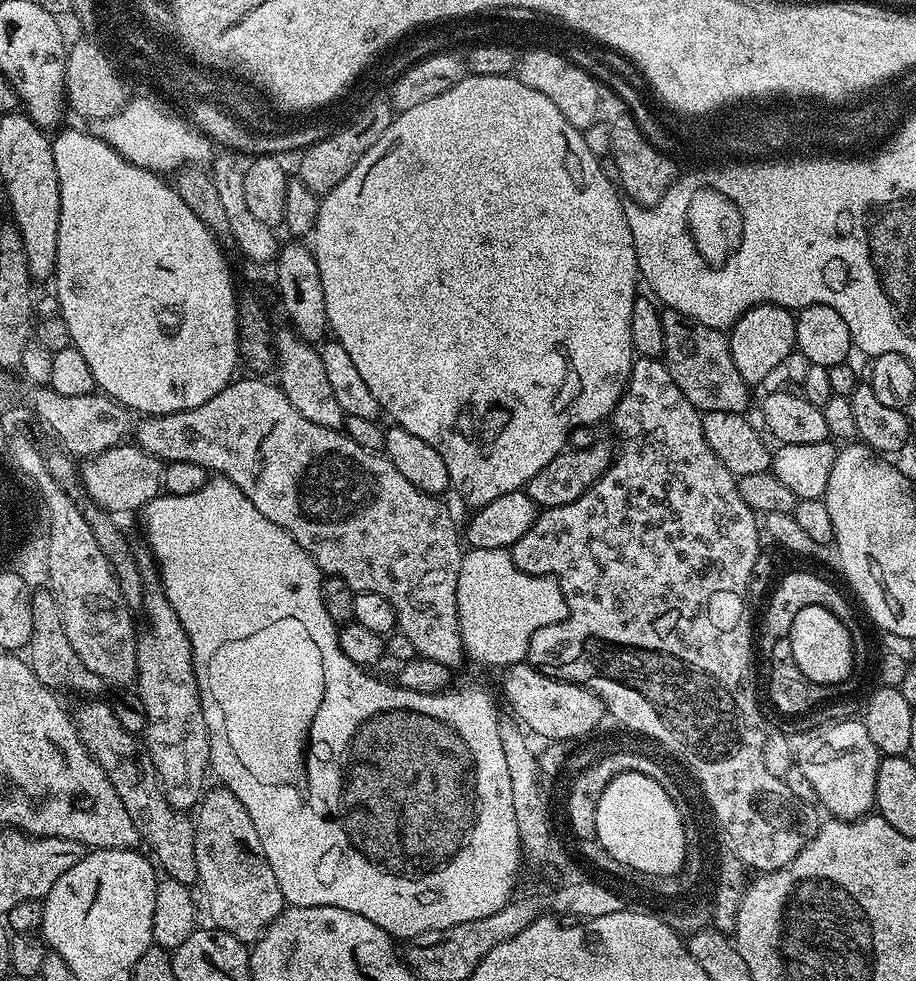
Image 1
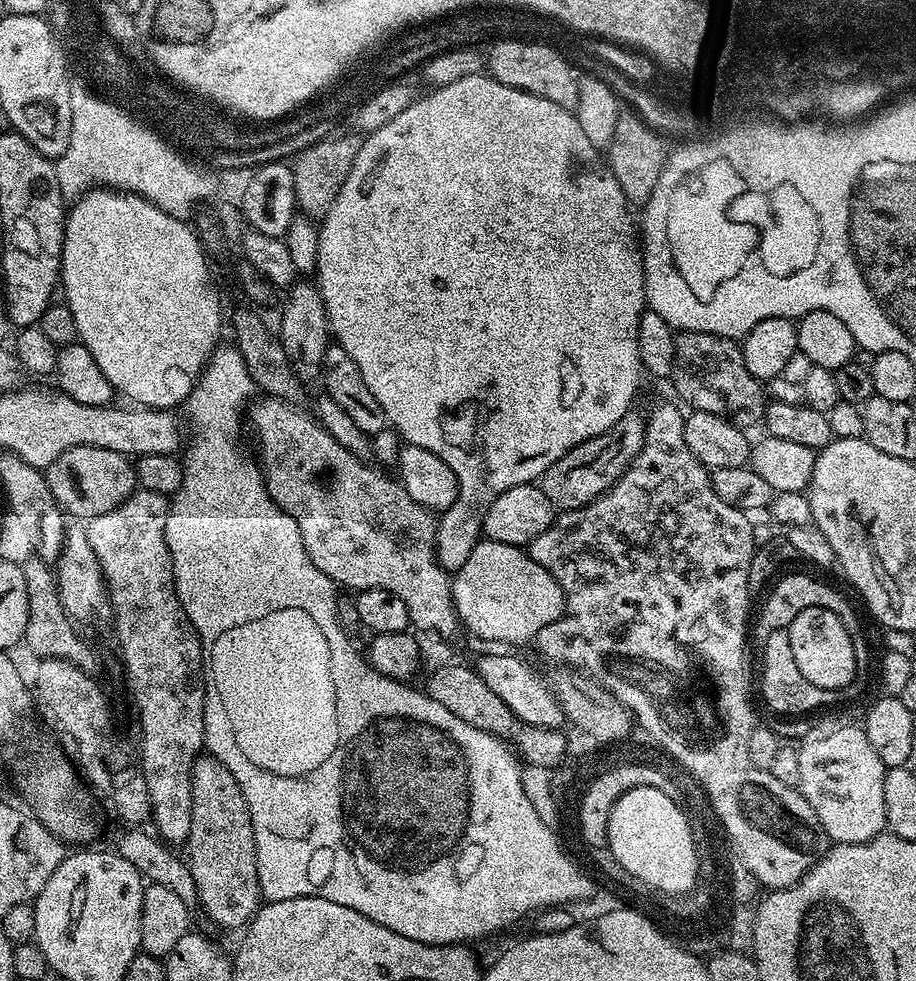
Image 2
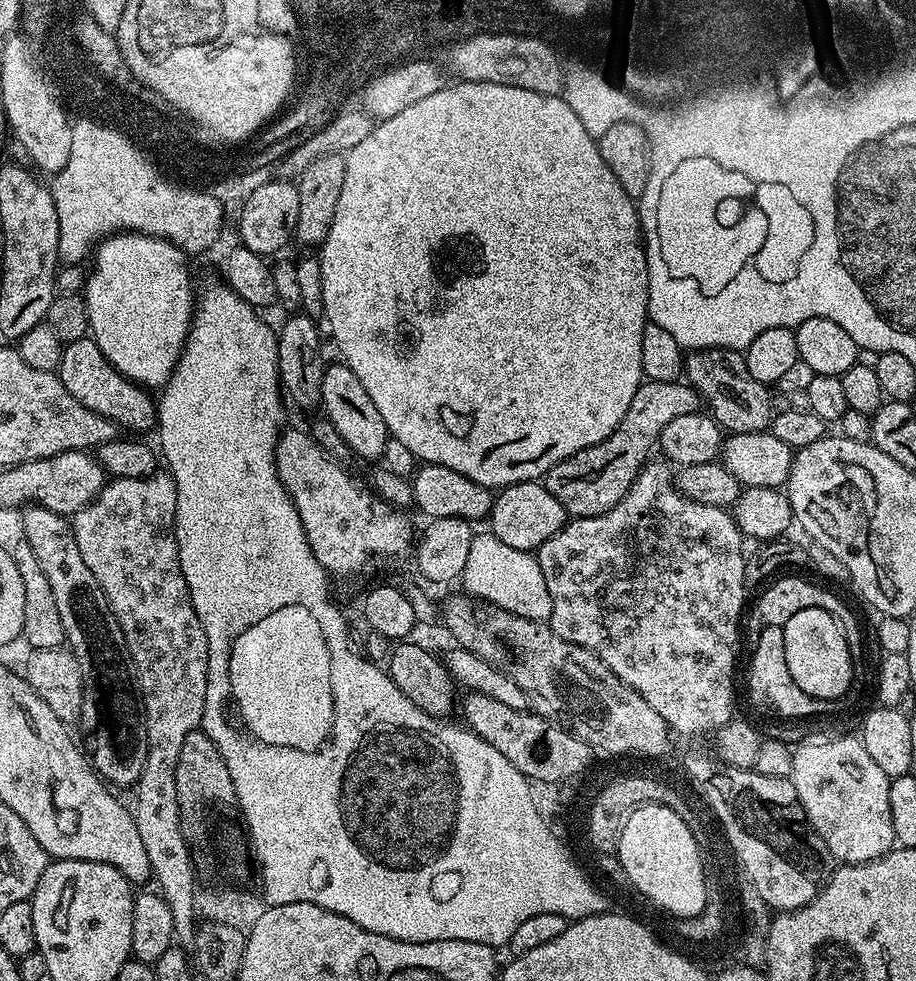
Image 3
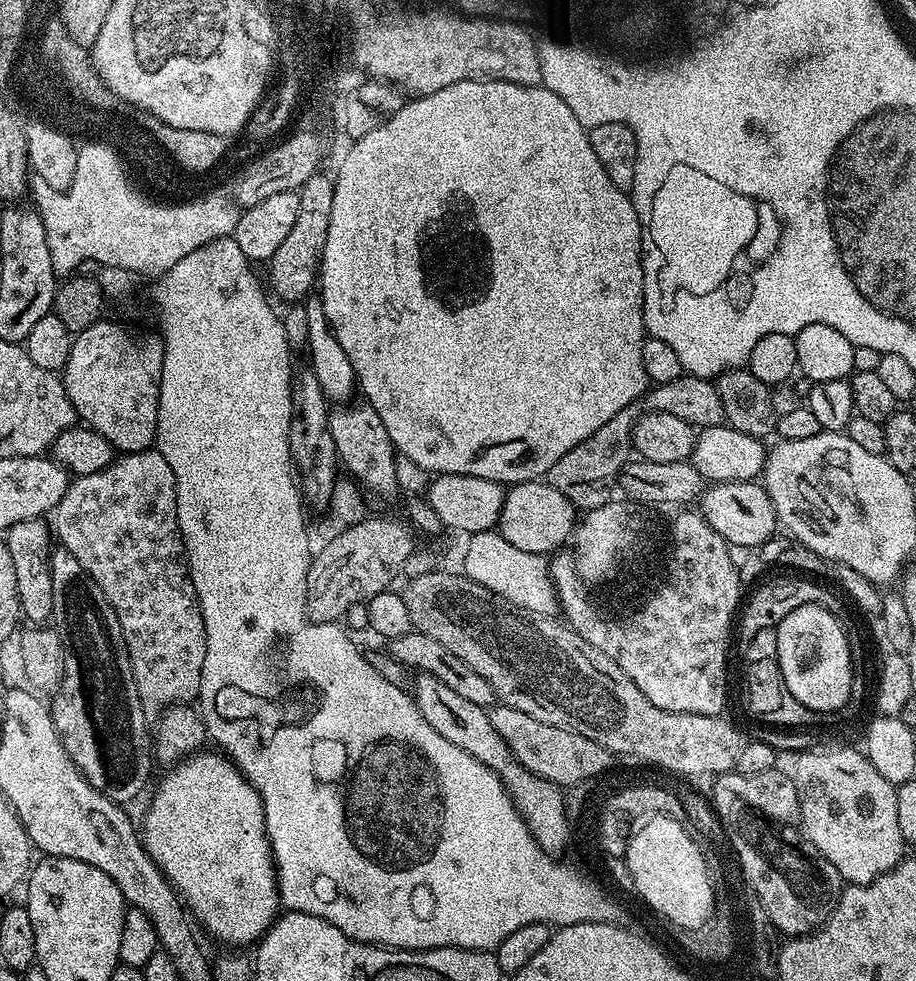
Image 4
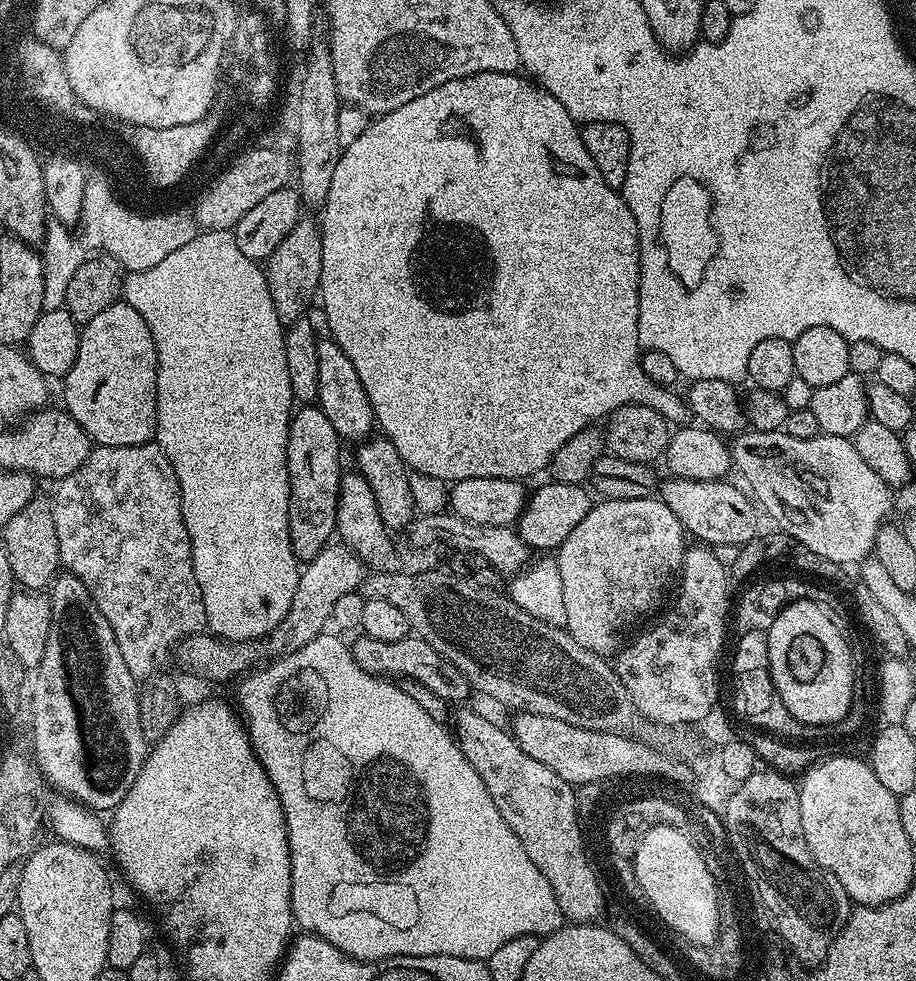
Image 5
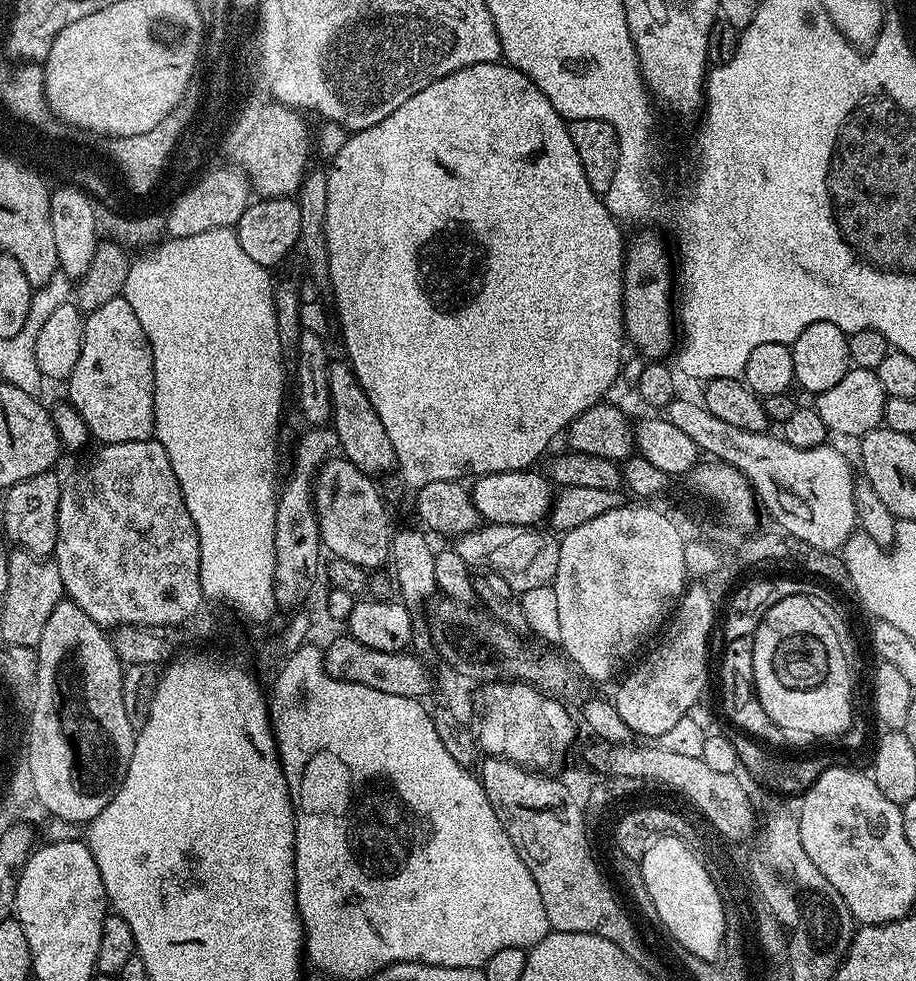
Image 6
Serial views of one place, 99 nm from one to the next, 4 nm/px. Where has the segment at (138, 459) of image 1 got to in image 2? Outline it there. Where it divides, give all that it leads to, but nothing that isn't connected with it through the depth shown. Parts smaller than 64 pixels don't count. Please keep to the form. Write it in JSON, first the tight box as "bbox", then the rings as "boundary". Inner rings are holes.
{"bbox":[46,446,138,522],"boundary":[[[74,446],[66,450],[46,470],[50,494],[54,494],[56,504],[69,517],[77,516],[80,522],[94,519],[98,514],[110,514],[137,491],[138,481],[133,461],[114,450],[102,450],[98,446]]]}

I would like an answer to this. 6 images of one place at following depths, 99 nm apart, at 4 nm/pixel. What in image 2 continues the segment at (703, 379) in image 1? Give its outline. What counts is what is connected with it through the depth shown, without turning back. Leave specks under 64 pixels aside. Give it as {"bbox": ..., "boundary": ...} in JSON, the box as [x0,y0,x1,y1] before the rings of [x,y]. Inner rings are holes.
{"bbox":[670,332,766,430],"boundary":[[[701,332],[679,333],[674,346],[670,383],[689,404],[689,409],[718,414],[745,430],[751,429],[751,424],[759,425],[763,421],[766,407],[765,385],[756,380],[750,370],[746,370],[743,347],[730,338]]]}

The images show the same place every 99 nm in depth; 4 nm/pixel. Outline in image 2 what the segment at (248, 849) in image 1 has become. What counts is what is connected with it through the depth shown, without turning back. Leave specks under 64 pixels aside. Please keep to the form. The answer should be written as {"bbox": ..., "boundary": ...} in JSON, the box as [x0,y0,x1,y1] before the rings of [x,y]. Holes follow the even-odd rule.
{"bbox":[186,754,262,929],"boundary":[[[211,754],[197,756],[192,767],[192,805],[190,806],[190,834],[186,841],[186,863],[198,890],[200,908],[220,928],[243,929],[262,903],[258,882],[258,862],[254,846],[254,826],[246,798],[234,782],[234,774]]]}

